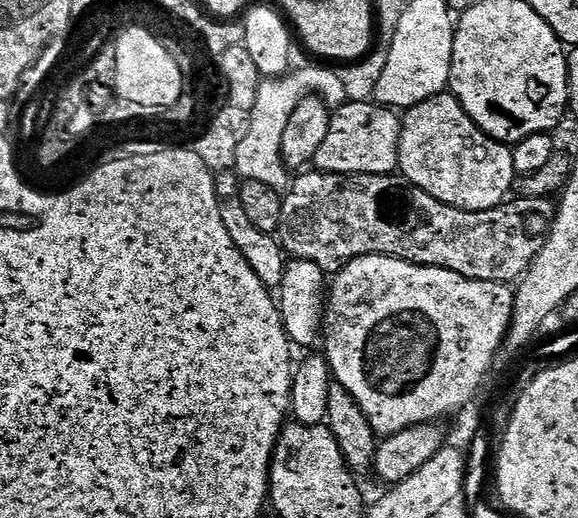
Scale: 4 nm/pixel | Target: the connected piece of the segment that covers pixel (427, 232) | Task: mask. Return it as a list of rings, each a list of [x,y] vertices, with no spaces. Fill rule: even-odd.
[[[304,170],[297,176],[300,177],[291,181],[283,197],[278,231],[282,247],[289,257],[317,263],[327,274],[339,272],[345,264],[357,260],[359,256],[393,256],[409,260],[412,264],[424,264],[428,268],[445,268],[462,274],[467,280],[508,284],[519,281],[528,271],[540,253],[540,245],[552,221],[556,219],[556,208],[548,198],[512,198],[497,208],[467,212],[438,202],[426,194],[426,190],[416,188],[399,174],[341,178],[329,172]]]

